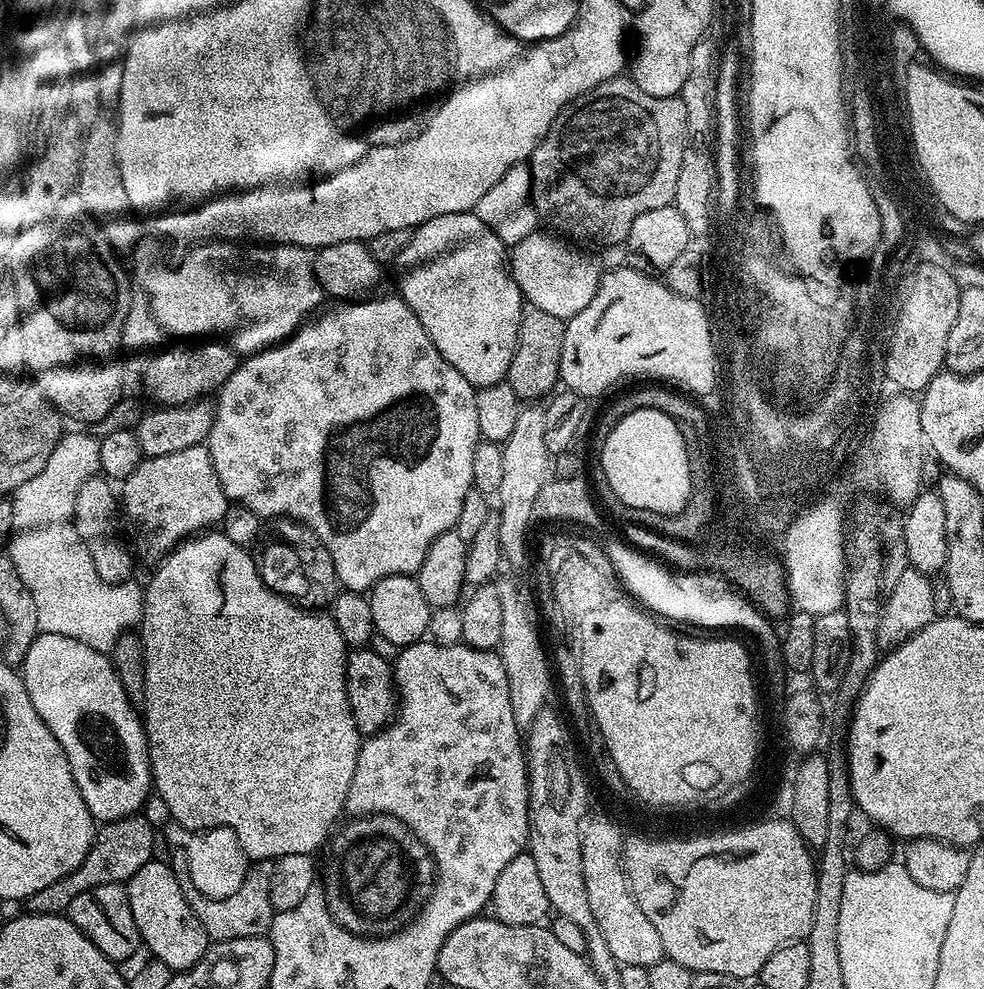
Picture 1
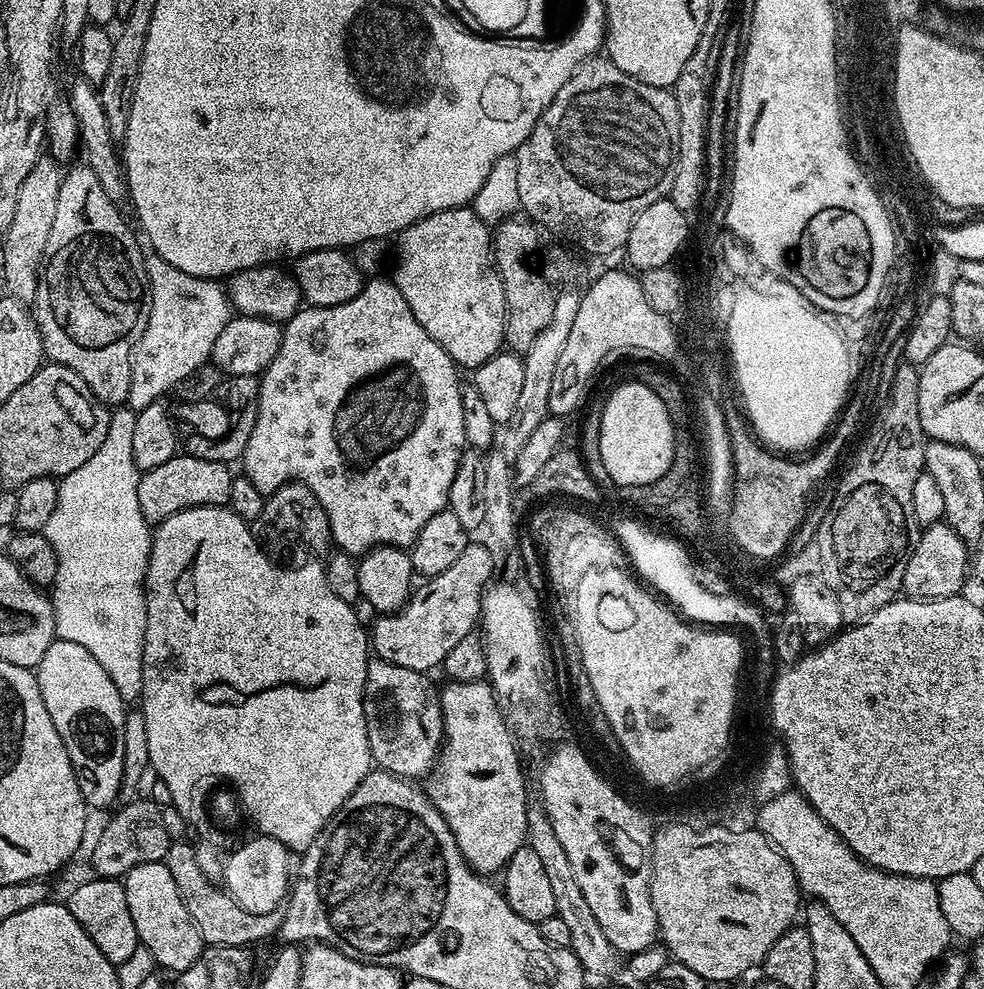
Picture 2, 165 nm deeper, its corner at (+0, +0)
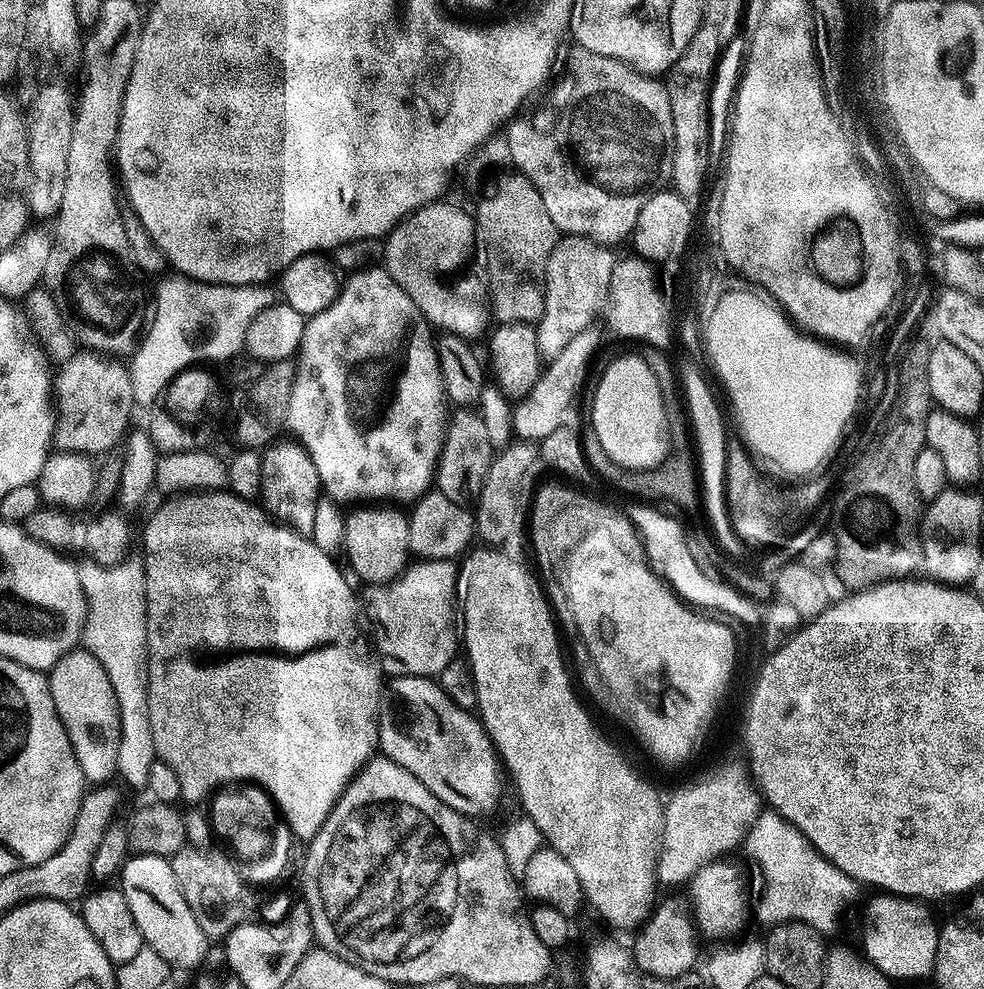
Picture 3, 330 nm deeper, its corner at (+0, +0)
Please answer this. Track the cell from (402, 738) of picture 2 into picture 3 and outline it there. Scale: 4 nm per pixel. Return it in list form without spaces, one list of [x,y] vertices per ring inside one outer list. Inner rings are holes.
[[[400,674],[400,677],[393,682],[392,685],[387,685],[386,691],[383,693],[380,702],[380,743],[379,751],[388,759],[394,761],[398,766],[402,766],[406,770],[410,770],[410,774],[414,774],[414,778],[418,778],[418,782],[422,782],[422,786],[426,786],[426,790],[430,790],[430,794],[437,796],[442,802],[446,802],[446,806],[450,806],[456,812],[462,813],[469,818],[481,818],[480,816],[488,816],[500,804],[500,772],[502,776],[502,761],[496,751],[492,740],[488,736],[484,725],[471,711],[468,713],[467,707],[461,706],[440,687],[435,679],[426,676],[409,676]]]

